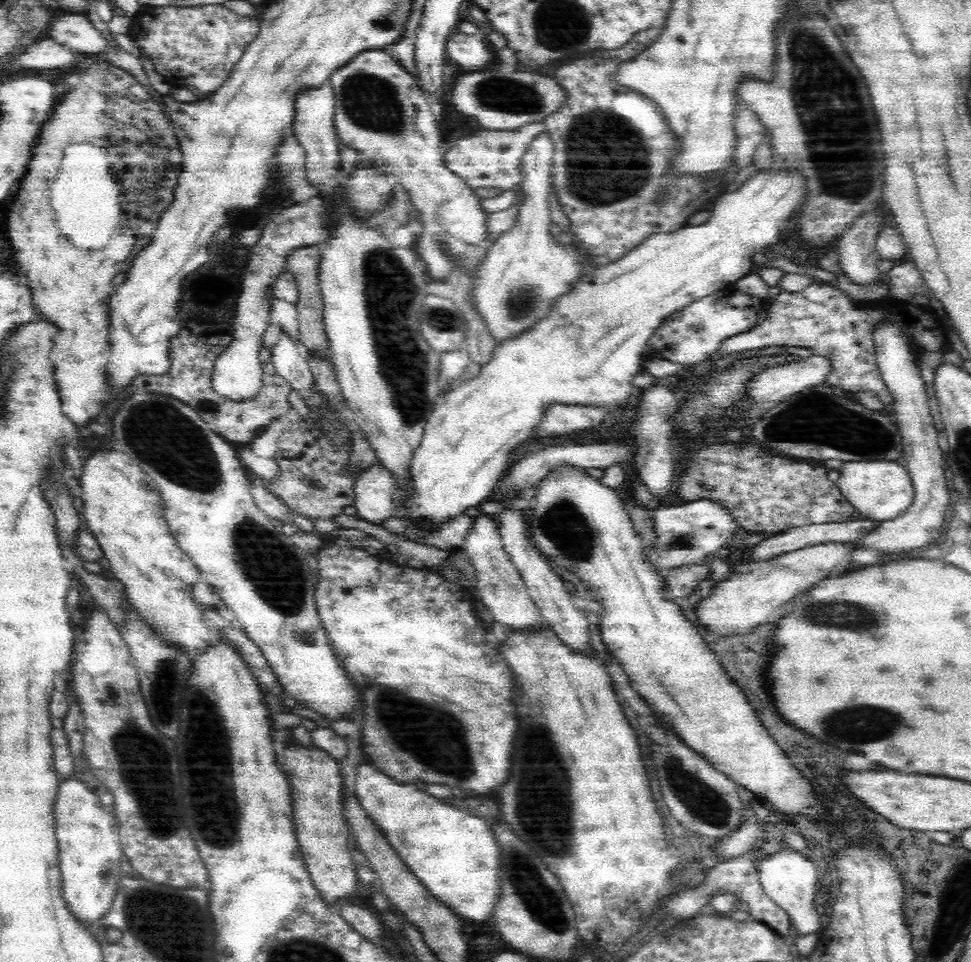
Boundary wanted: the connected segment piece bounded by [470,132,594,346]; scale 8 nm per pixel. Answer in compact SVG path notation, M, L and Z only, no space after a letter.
M548 132L538 134L537 137L530 142L530 148L521 158L520 172L523 179L518 187L523 199L518 204L516 224L497 237L471 277L472 307L476 307L488 325L488 332L496 339L497 346L503 340L531 330L551 311L557 298L572 292L573 282L594 270L594 266L586 264L578 246L558 246L554 238L548 238L553 223L548 198L552 186L554 148Z

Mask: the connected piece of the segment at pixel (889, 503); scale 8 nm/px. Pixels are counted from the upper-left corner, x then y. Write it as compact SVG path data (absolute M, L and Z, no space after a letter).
M884 459L848 462L839 471L837 488L852 507L866 518L872 518L872 521L892 520L913 504L914 484L908 476L908 469L898 461Z

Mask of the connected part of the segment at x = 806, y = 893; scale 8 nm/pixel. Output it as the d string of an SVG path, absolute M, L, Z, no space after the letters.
M786 848L757 862L757 873L763 891L788 913L792 930L798 935L817 934L817 931L820 930L821 915L814 910L814 894L819 892L816 889L818 868L819 865L811 860L808 853Z

